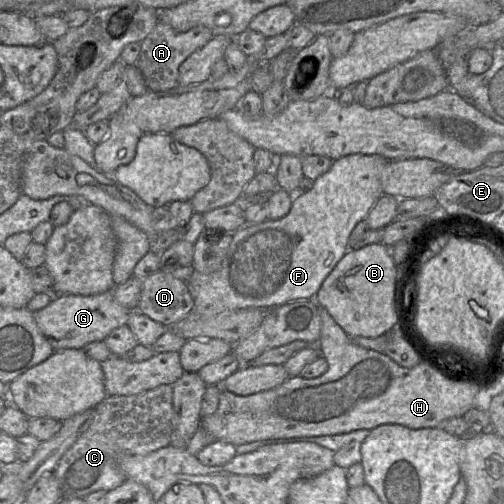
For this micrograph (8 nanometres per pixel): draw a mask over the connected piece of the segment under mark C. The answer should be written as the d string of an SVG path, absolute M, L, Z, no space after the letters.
M173 385L130 396L107 396L94 408L94 418L88 429L65 452L54 475L61 499L85 498L92 492L111 491L127 481L116 455L131 452L146 455L170 445L173 431Z

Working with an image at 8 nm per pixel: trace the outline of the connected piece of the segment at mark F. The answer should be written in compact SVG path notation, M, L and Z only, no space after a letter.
M351 154L333 161L331 168L314 180L311 190L303 193L296 193L289 213L278 220L267 220L259 224L246 224L232 234L232 241L227 253L222 261L220 268L210 274L194 271L187 281L188 289L194 300L193 313L205 317L213 317L229 311L248 309L248 308L277 308L283 304L298 301L314 299L317 291L321 287L325 278L334 269L336 264L348 251L348 238L354 227L362 220L365 220L370 210L374 207L378 199L383 195L380 177L384 166L388 160L379 155Z

